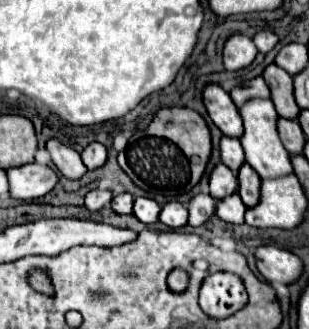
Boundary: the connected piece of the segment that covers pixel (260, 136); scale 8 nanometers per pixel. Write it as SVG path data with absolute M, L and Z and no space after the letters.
M259 97L249 99L239 107L239 115L243 119L243 135L239 137L239 141L241 141L241 147L245 151L245 161L259 173L259 177L271 179L271 177L293 173L289 153L277 137L275 121L277 121L279 115L275 113L273 103L269 99L259 99Z

